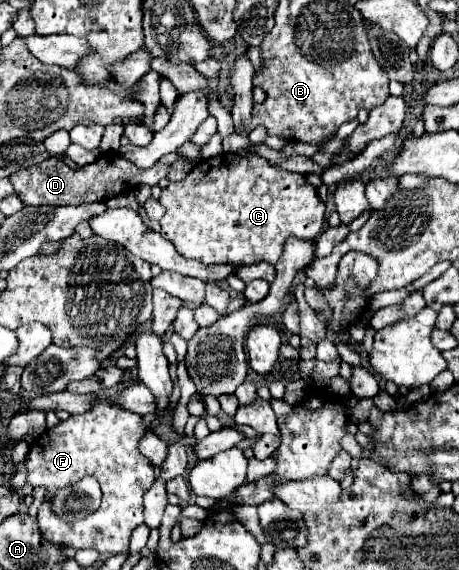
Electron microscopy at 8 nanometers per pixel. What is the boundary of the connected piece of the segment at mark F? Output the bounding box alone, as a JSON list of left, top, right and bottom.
[26,402,156,554]

